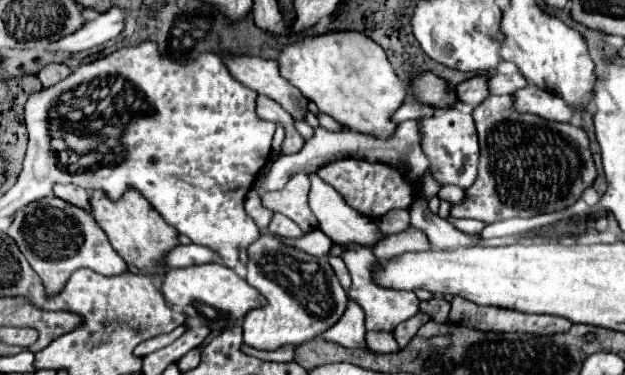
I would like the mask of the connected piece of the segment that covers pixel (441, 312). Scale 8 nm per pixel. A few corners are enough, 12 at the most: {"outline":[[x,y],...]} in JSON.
{"outline":[[434,297],[422,301],[420,311],[428,313],[432,321],[446,323],[450,303]]}

